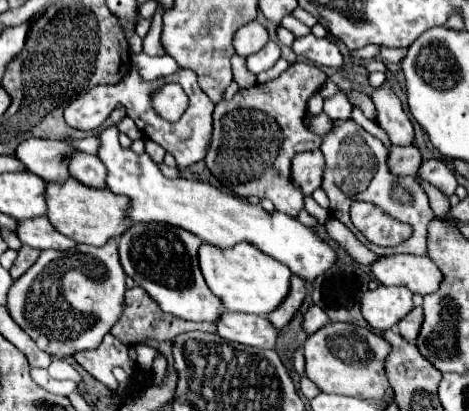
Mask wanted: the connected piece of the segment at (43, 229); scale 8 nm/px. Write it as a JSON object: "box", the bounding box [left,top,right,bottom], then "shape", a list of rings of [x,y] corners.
{"box":[17,217,77,251],"shape":[[[37,217],[29,221],[21,221],[17,235],[23,245],[35,247],[35,249],[57,249],[67,251],[71,247],[77,247],[77,241],[61,235],[47,217]]]}

